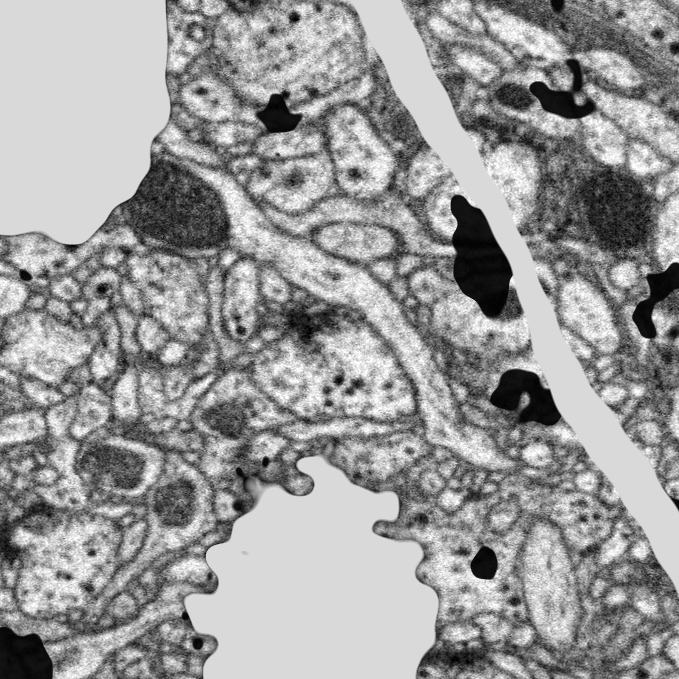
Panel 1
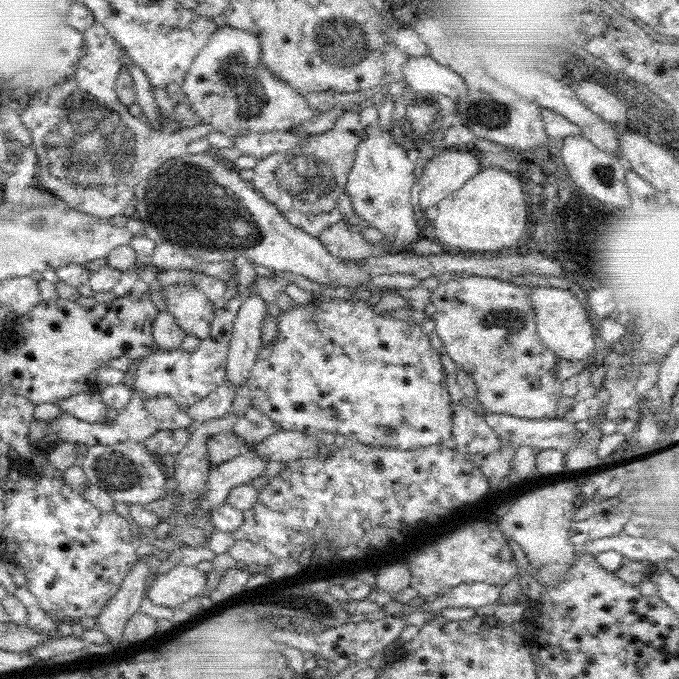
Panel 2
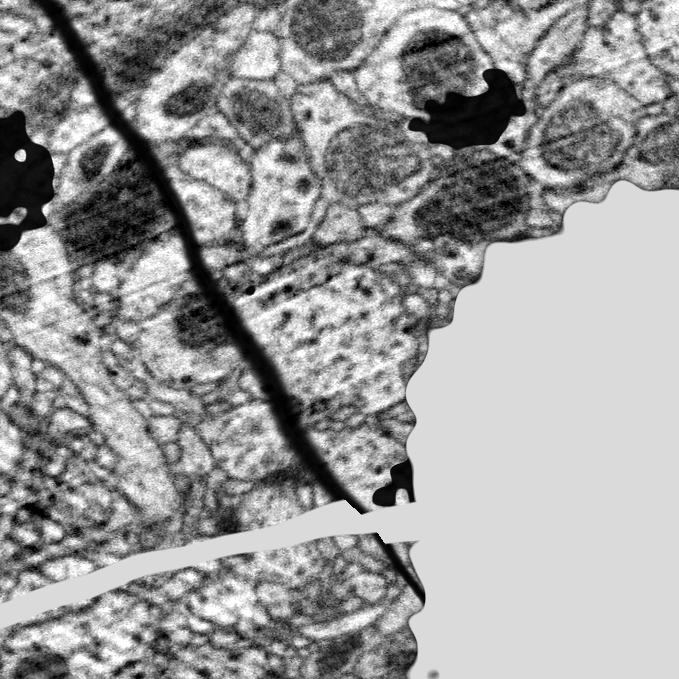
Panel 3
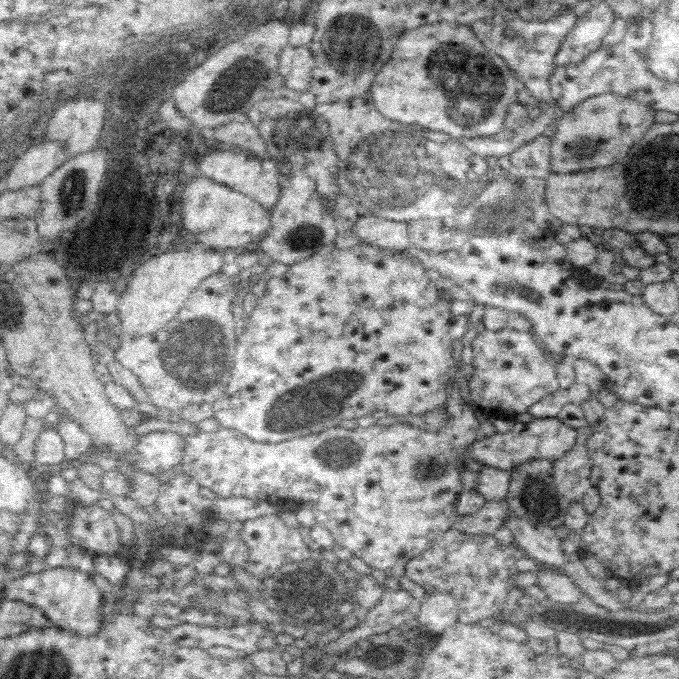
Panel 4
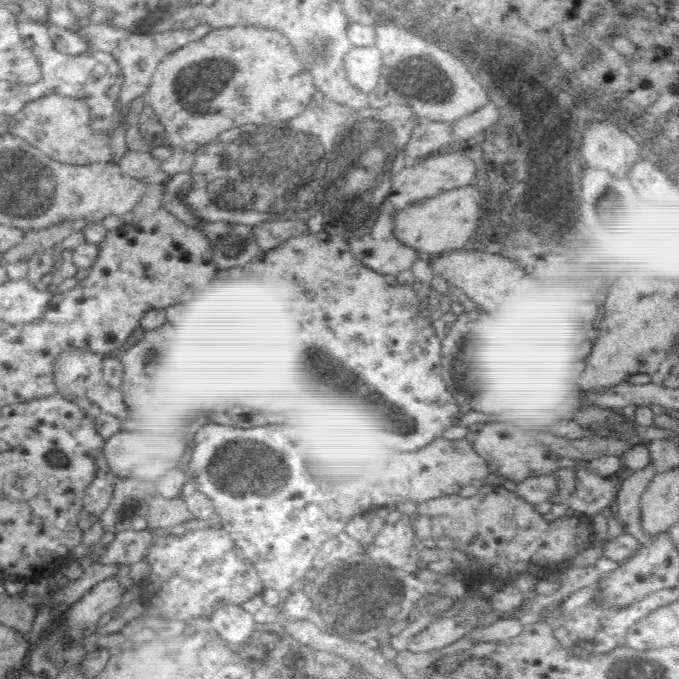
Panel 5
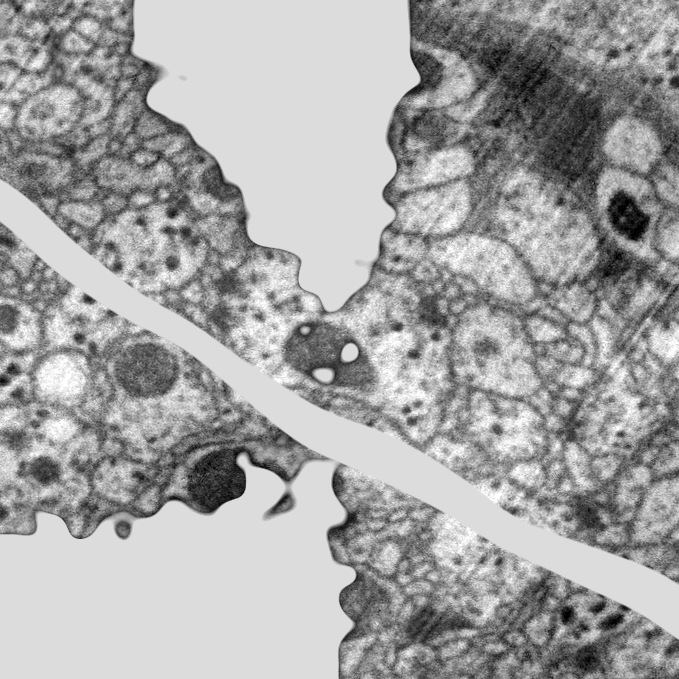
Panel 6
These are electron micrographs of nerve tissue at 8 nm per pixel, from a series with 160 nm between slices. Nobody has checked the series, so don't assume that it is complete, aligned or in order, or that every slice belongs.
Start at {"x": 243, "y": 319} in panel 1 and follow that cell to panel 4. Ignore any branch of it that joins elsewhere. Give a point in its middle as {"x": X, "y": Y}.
{"x": 386, "y": 493}

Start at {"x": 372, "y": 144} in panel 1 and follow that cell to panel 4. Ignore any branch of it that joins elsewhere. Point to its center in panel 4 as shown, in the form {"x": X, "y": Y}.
{"x": 300, "y": 226}

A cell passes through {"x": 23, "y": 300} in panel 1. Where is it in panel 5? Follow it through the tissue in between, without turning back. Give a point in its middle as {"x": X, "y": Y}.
{"x": 14, "y": 302}

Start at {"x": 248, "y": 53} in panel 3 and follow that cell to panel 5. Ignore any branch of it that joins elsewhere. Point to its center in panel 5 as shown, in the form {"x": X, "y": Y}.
{"x": 362, "y": 65}

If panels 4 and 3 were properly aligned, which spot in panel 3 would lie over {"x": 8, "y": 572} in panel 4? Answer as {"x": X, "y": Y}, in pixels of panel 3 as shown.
{"x": 14, "y": 555}

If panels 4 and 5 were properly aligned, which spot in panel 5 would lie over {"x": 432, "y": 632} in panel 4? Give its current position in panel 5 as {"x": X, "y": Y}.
{"x": 246, "y": 632}

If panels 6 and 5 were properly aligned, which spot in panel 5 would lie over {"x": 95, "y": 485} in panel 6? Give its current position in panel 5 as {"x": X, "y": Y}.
{"x": 103, "y": 472}

